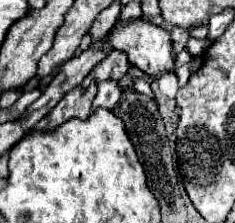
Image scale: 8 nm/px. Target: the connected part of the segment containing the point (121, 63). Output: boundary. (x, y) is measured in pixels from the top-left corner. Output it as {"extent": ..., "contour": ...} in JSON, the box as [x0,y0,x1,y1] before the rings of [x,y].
{"extent":[81,51,129,85],"contour":[[[111,51],[107,55],[107,59],[103,59],[99,65],[95,65],[93,73],[81,83],[81,85],[89,85],[91,79],[97,79],[97,81],[103,81],[107,77],[115,77],[115,79],[121,79],[125,73],[129,71],[129,61],[127,61],[127,55],[121,53],[121,51]]]}

